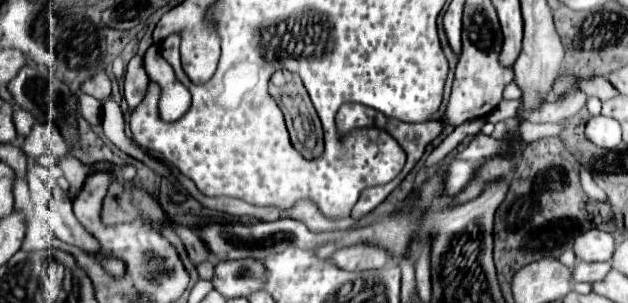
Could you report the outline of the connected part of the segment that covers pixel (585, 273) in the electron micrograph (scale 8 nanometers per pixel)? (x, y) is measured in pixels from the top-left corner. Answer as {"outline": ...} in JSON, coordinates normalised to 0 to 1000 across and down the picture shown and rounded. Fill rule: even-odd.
{"outline":[[[922,861],[922,868],[912,875],[912,934],[954,927],[954,921],[963,914],[967,894],[973,894],[970,868],[932,868],[932,861]]]}

